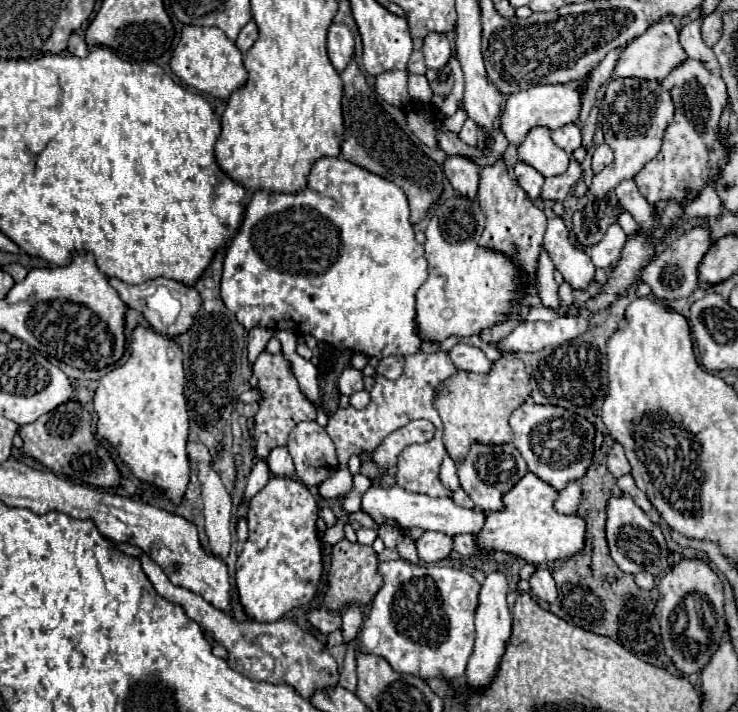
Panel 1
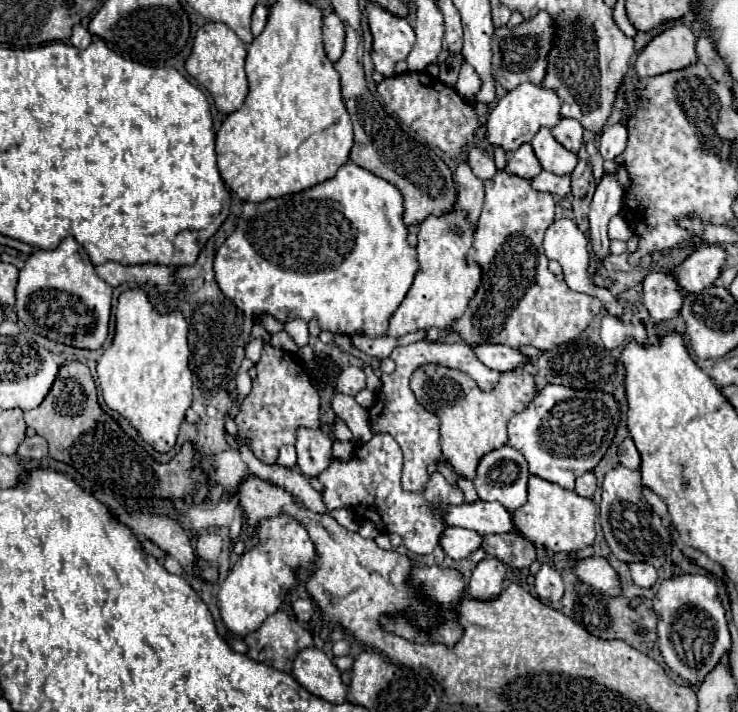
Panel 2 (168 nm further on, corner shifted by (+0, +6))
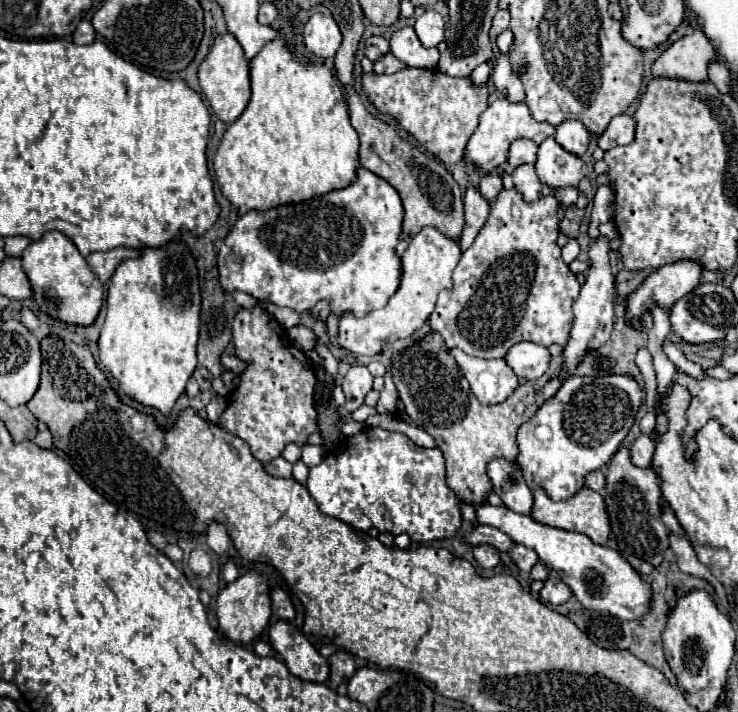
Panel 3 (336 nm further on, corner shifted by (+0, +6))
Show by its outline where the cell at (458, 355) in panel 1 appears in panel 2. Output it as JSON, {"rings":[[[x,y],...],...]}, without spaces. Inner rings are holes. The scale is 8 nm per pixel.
{"rings":[[[485,344],[485,346],[475,346],[473,350],[485,366],[489,366],[497,372],[509,372],[509,370],[527,366],[527,358],[519,348],[509,348],[509,346],[501,346],[501,344],[495,344],[495,346]]]}

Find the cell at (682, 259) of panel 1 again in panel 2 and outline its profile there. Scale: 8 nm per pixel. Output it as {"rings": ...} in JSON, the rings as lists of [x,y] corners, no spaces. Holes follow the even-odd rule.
{"rings":[[[657,268],[643,280],[643,304],[649,310],[651,324],[679,316],[683,292],[679,290],[671,268]]]}

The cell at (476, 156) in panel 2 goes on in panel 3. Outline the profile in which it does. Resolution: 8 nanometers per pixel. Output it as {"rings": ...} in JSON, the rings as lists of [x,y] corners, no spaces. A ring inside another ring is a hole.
{"rings":[[[485,174],[483,178],[481,178],[481,182],[479,182],[479,192],[483,194],[483,198],[485,200],[489,200],[491,202],[491,198],[495,198],[495,194],[499,194],[499,190],[503,188],[503,184],[501,184],[501,176],[499,174]]]}

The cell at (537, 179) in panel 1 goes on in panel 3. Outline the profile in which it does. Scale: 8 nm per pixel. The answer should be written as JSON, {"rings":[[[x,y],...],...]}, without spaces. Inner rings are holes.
{"rings":[[[521,138],[511,144],[511,150],[509,150],[511,168],[517,168],[521,164],[535,164],[535,160],[537,160],[537,146],[531,140]]]}

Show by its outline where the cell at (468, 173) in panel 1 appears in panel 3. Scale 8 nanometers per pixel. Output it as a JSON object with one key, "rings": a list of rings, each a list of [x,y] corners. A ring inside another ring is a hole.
{"rings":[[[467,188],[465,192],[465,226],[463,226],[463,232],[461,232],[461,238],[459,238],[459,244],[461,244],[461,250],[467,250],[475,236],[479,234],[481,226],[485,224],[487,220],[487,214],[489,214],[489,202],[481,196],[481,192],[477,188]]]}

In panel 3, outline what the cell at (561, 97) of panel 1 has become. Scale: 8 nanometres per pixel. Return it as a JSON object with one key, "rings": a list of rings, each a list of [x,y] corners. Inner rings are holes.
{"rings":[[[499,98],[493,104],[487,106],[487,110],[481,114],[479,126],[475,130],[475,134],[469,138],[467,142],[467,150],[465,150],[465,160],[477,164],[483,172],[491,172],[495,170],[499,164],[507,162],[507,152],[511,148],[511,144],[519,138],[529,138],[535,144],[541,144],[545,138],[553,136],[555,128],[547,122],[537,122],[527,104],[525,102],[509,102],[507,98]]]}

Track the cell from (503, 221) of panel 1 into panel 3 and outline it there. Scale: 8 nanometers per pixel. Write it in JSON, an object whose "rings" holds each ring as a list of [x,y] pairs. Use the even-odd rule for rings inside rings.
{"rings":[[[517,188],[501,190],[491,202],[489,218],[469,250],[463,252],[455,272],[453,288],[443,290],[429,318],[431,332],[439,334],[445,346],[461,348],[469,356],[503,358],[517,342],[535,342],[543,346],[565,346],[573,326],[573,302],[579,296],[579,282],[569,266],[561,260],[561,248],[555,244],[559,236],[559,202],[553,194],[541,196],[537,202],[525,202]]]}

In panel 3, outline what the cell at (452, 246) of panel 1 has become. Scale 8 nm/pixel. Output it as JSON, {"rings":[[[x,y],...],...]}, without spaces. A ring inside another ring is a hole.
{"rings":[[[425,226],[417,236],[411,238],[409,248],[401,256],[403,278],[401,278],[399,290],[391,296],[389,304],[381,310],[369,312],[363,318],[353,318],[349,314],[343,316],[339,320],[339,344],[357,356],[361,354],[373,356],[379,350],[383,350],[387,344],[415,334],[427,322],[437,302],[437,294],[441,290],[453,288],[451,274],[459,264],[459,258],[461,258],[461,248],[455,238],[445,236],[433,226]]]}

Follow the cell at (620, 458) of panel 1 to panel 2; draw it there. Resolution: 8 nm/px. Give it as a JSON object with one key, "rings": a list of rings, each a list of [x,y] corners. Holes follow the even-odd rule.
{"rings":[[[625,438],[623,444],[619,446],[619,462],[631,470],[637,470],[641,466],[639,450],[635,448],[635,442],[631,438]]]}

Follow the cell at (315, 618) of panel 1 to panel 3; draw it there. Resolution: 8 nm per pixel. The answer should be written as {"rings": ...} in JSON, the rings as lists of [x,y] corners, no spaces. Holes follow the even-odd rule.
{"rings":[[[273,590],[271,600],[273,600],[273,616],[275,618],[287,620],[287,622],[295,618],[295,606],[285,590]]]}

